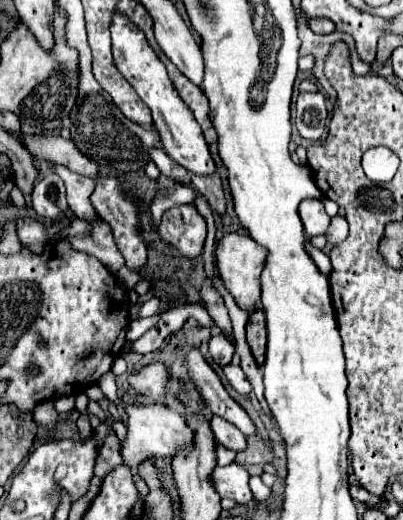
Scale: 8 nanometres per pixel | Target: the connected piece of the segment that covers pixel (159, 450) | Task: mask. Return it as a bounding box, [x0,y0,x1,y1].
[121,402,187,496]

